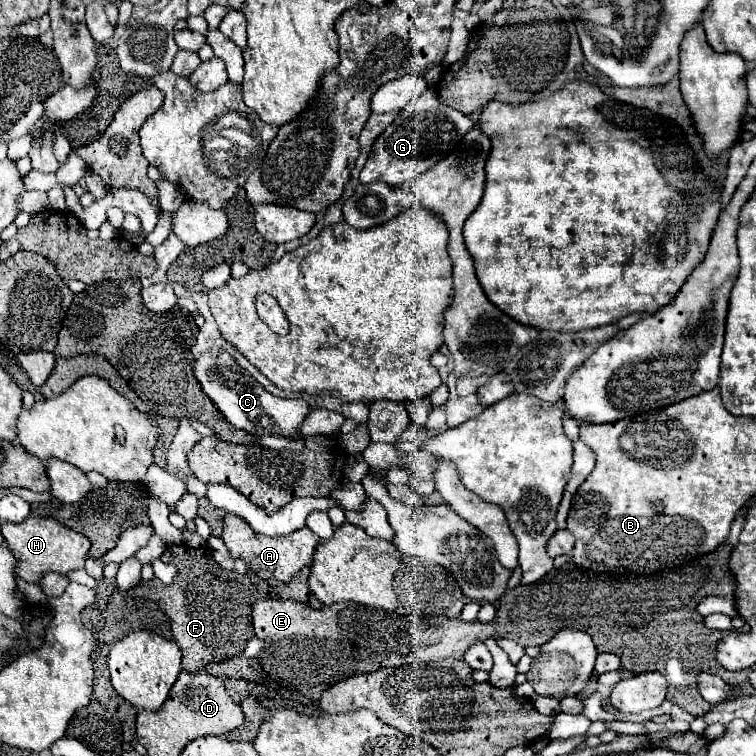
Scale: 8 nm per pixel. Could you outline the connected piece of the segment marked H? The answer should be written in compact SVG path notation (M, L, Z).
M27 516L19 524L3 524L1 534L7 542L7 548L17 558L17 576L27 582L39 582L41 574L57 572L66 576L69 572L83 569L85 558L89 552L89 538L81 532L69 530L59 524L55 518L41 518L41 516Z

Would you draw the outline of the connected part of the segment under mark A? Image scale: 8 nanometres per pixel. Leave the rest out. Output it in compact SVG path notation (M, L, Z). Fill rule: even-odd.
M229 514L223 518L223 540L233 558L241 558L251 572L255 572L263 580L279 580L289 582L301 568L313 562L315 548L319 544L319 536L309 528L301 528L287 536L261 536L255 534L253 528L239 516Z

